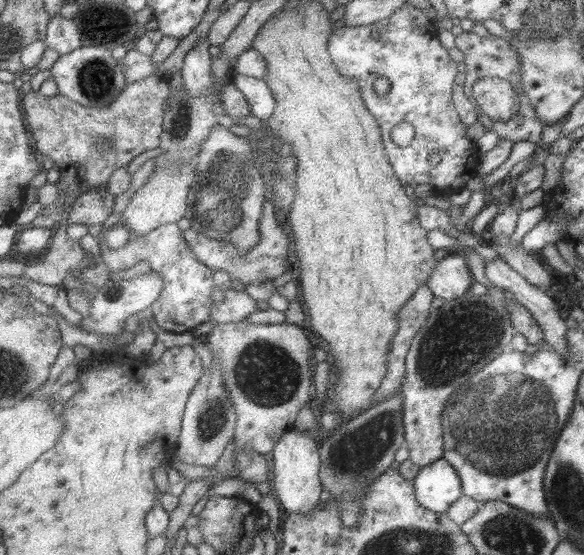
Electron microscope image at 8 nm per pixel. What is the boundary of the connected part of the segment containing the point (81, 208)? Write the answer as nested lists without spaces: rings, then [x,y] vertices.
[[[108,187],[82,194],[73,202],[73,211],[69,225],[81,224],[89,228],[89,234],[96,237],[102,231],[102,225],[112,216],[116,197]]]

